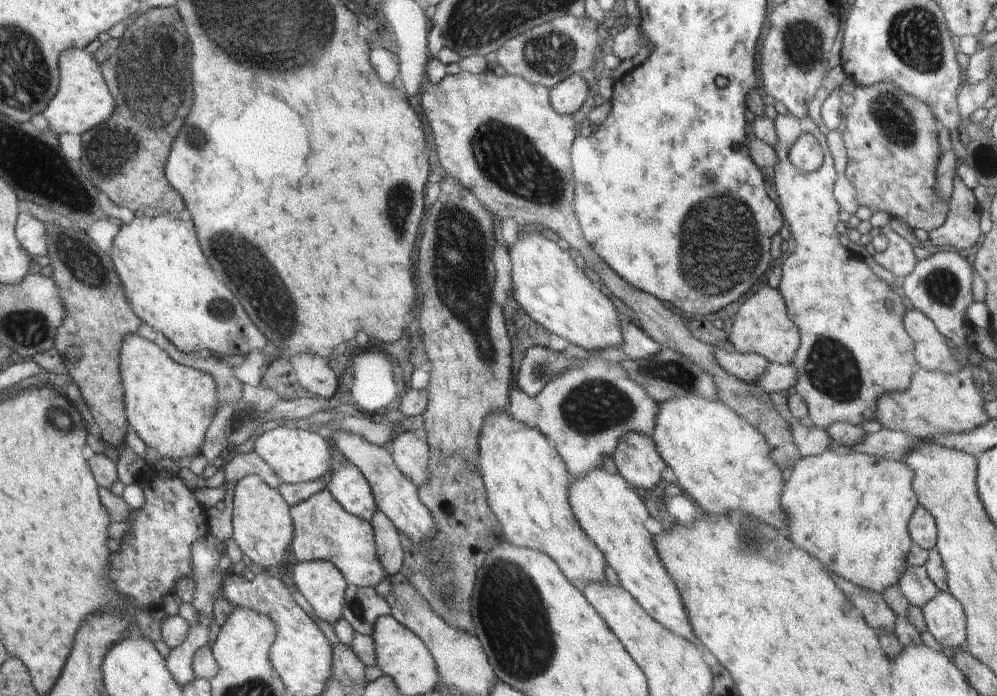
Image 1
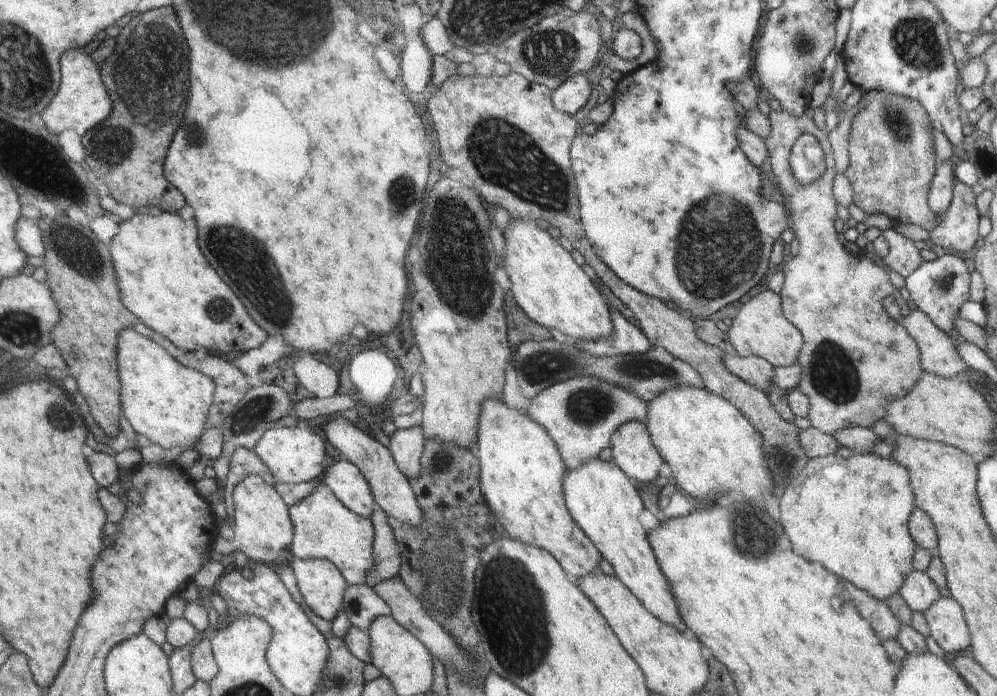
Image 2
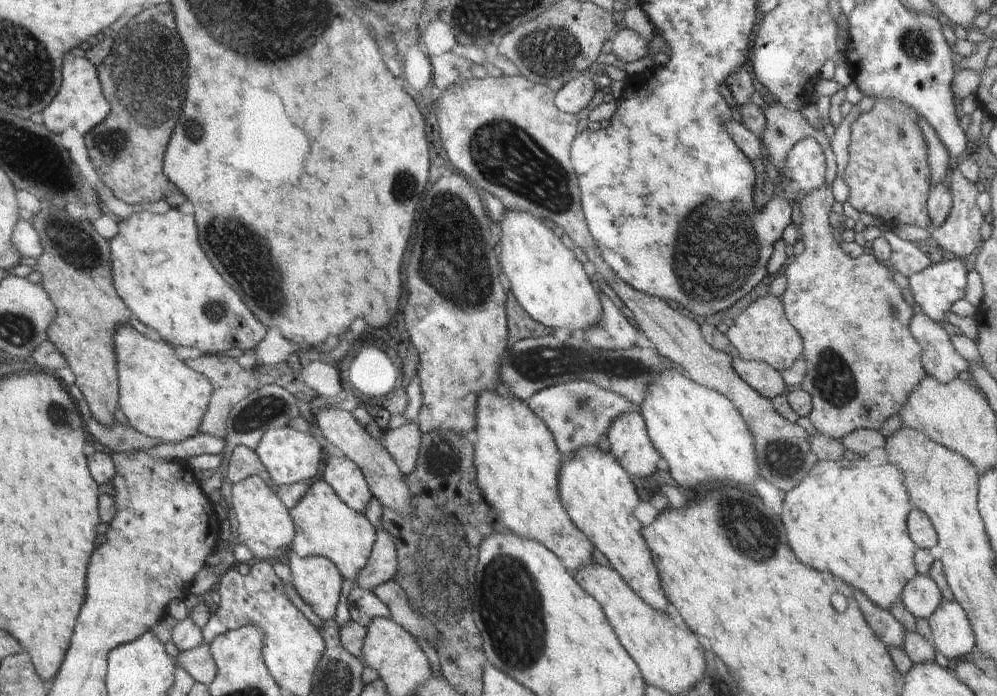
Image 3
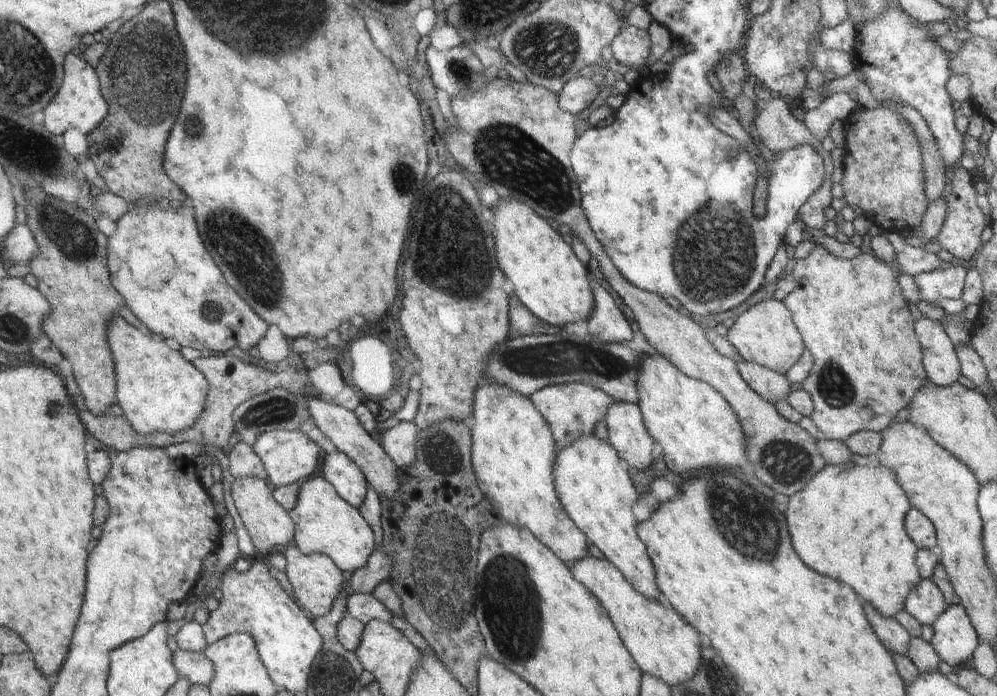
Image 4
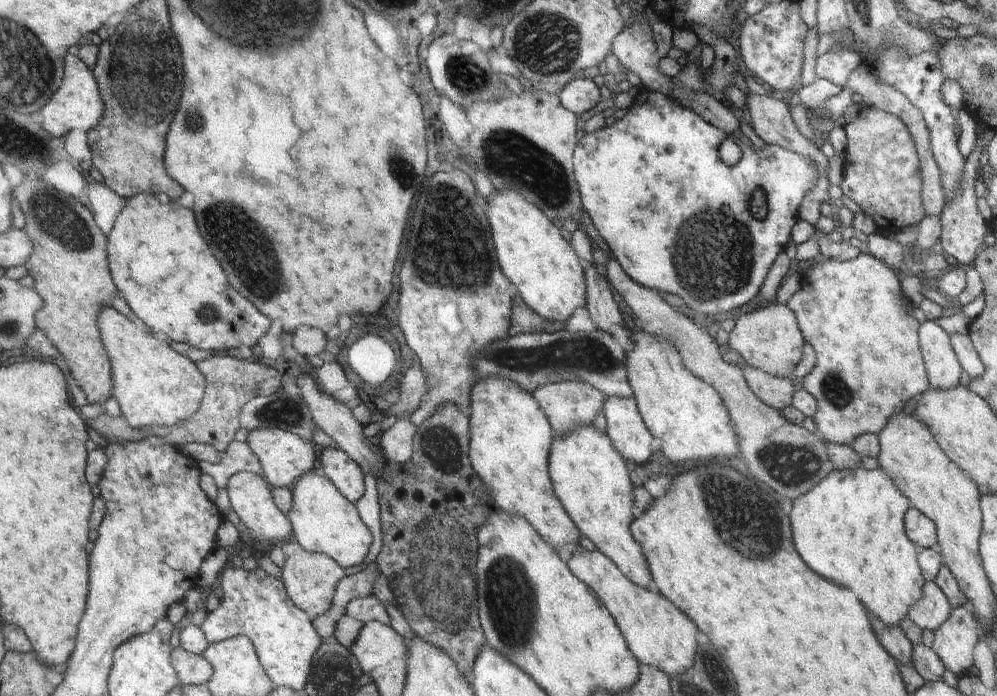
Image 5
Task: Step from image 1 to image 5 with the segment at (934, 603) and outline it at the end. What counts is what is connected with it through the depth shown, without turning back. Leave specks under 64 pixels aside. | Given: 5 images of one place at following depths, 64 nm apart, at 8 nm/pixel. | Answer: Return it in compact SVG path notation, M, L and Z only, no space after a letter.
M958 606L953 607L949 619L933 632L931 648L943 666L957 676L973 666L973 652L980 640L978 628L968 606Z

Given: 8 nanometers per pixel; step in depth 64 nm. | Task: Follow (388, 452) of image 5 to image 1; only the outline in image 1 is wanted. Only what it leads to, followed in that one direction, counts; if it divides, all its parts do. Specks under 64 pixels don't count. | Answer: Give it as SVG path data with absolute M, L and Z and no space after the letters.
M424 428L398 430L392 438L391 452L394 464L417 488L428 482L430 447Z

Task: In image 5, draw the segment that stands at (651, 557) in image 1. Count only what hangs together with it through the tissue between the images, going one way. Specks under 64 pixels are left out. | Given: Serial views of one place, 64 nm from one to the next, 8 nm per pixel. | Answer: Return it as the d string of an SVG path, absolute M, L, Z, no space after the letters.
M593 425L579 427L563 438L556 434L554 464L550 464L549 472L554 472L554 493L558 492L558 496L562 496L561 504L570 508L570 516L574 516L574 525L581 534L608 556L633 584L640 588L653 587L649 562L632 532L636 520L632 515L634 488L628 468L609 437Z

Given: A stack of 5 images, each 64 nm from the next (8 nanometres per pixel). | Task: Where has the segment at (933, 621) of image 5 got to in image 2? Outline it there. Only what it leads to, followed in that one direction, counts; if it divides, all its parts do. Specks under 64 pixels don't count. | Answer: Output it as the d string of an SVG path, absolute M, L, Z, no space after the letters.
M916 570L905 580L899 595L911 612L920 614L926 614L941 599L940 589L928 573Z

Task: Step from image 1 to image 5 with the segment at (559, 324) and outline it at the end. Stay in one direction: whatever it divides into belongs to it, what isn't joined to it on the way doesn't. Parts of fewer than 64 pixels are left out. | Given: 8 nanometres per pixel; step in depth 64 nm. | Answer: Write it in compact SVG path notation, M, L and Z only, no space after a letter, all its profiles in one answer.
M494 192L490 204L490 226L494 228L494 244L501 272L516 285L522 301L541 318L567 323L578 306L587 304L588 289L584 270L549 218L518 192Z

